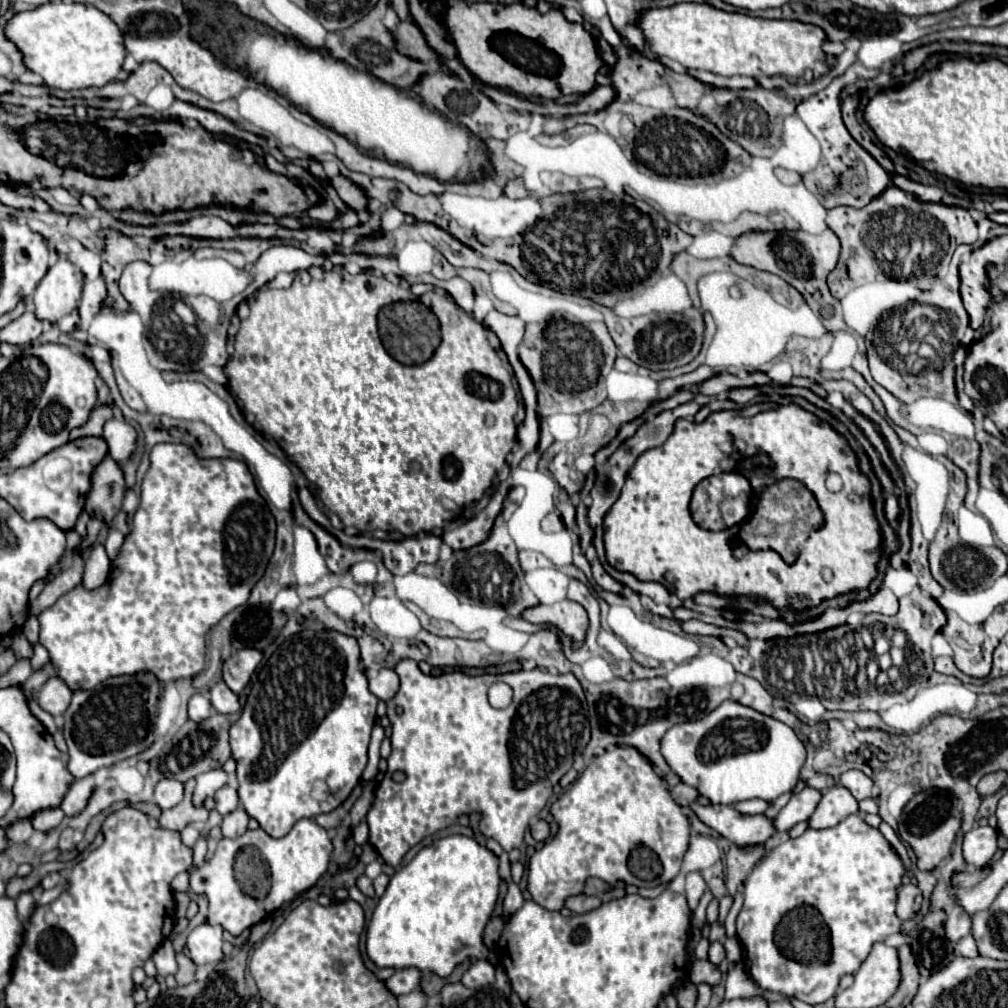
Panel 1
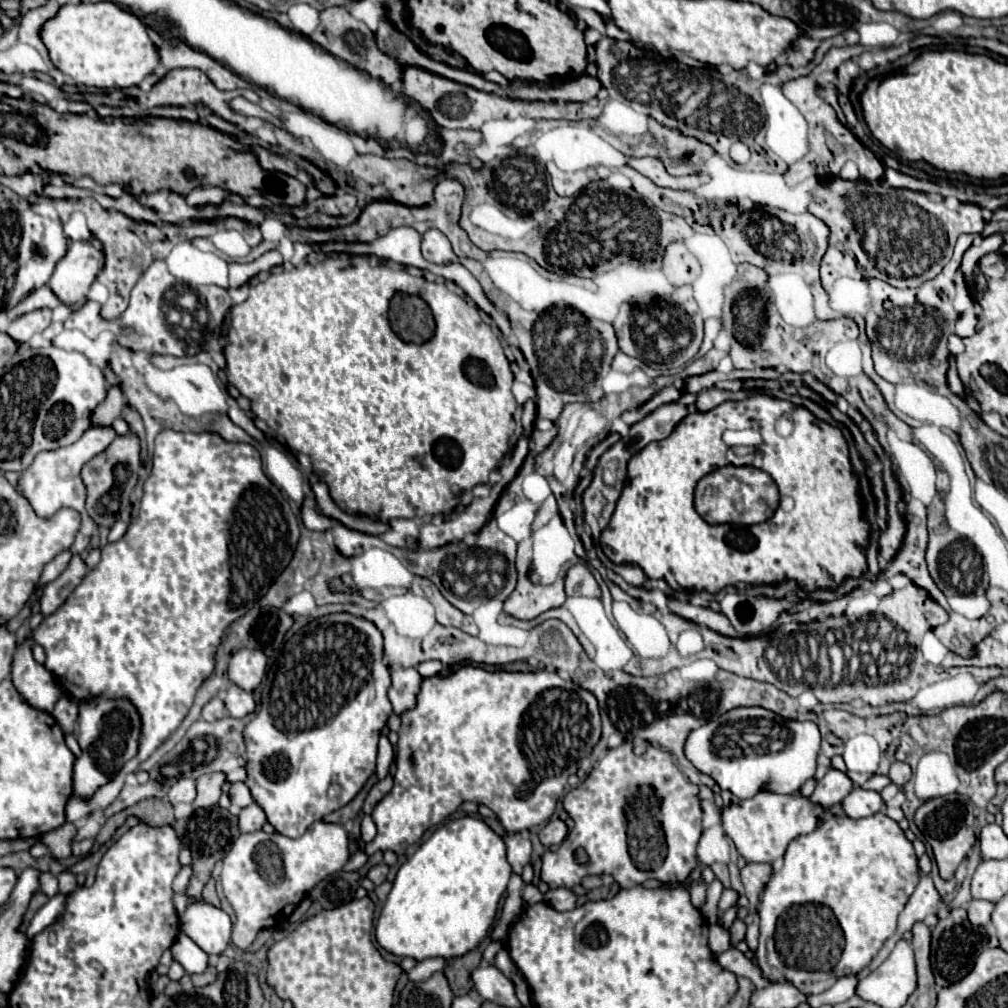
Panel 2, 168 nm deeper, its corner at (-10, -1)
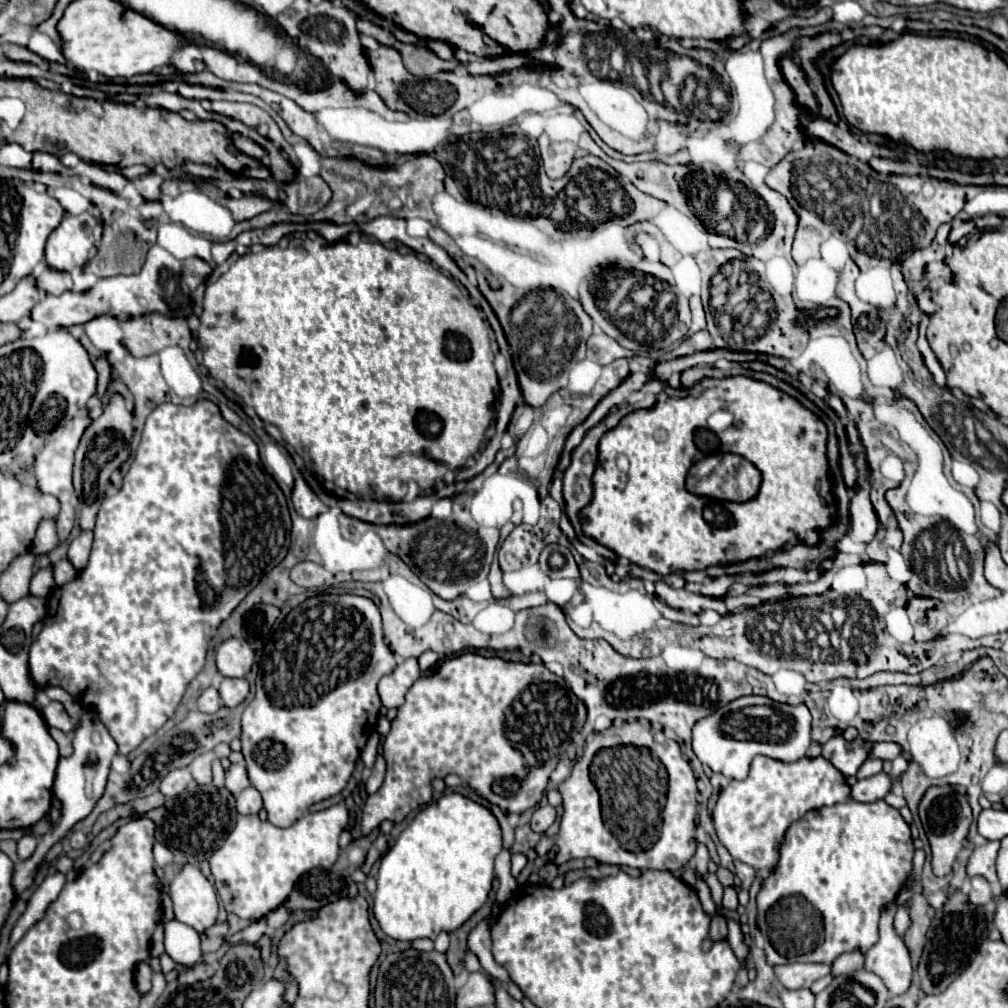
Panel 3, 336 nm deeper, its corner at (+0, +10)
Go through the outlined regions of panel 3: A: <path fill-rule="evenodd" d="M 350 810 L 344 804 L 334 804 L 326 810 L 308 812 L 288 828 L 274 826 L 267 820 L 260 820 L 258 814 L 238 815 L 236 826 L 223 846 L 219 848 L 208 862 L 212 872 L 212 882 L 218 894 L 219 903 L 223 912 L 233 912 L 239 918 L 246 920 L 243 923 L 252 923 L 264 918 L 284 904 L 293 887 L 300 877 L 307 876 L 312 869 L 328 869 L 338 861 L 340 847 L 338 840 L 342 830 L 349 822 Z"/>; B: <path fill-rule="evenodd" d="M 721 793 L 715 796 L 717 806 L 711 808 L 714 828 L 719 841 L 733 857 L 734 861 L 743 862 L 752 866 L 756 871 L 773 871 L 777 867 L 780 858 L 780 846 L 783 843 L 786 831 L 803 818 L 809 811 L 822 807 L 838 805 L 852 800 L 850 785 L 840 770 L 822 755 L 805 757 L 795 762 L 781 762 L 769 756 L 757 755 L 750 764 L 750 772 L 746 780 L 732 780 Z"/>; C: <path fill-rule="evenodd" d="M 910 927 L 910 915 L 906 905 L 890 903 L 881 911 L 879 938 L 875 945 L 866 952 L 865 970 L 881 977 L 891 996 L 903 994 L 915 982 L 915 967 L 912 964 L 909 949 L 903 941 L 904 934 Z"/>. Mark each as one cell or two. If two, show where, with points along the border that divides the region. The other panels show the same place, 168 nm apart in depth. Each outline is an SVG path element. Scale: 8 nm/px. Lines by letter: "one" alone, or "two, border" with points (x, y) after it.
A: one
B: one
C: two, border (898, 906), (893, 916), (892, 926), (902, 937)

